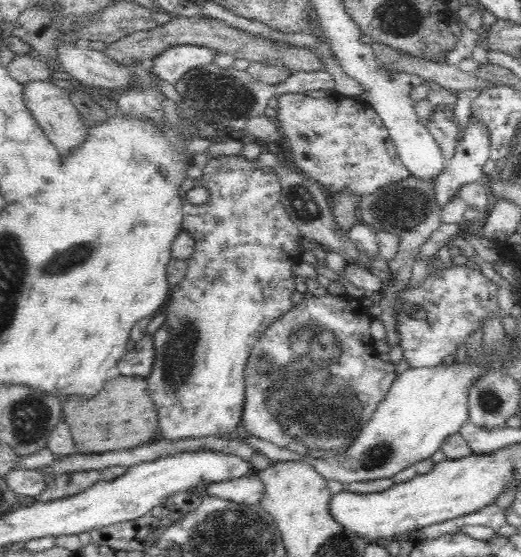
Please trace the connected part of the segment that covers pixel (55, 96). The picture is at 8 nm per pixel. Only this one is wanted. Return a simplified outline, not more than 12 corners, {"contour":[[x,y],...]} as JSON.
{"contour":[[53,82],[24,84],[25,106],[61,156],[88,127]]}

